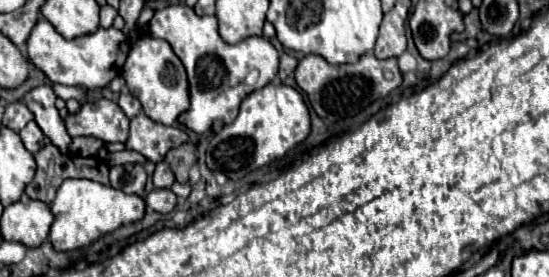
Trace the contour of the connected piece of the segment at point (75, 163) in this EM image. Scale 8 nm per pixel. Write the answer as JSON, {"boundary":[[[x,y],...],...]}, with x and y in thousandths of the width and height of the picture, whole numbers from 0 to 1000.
{"boundary":[[[87,520],[62,556],[69,614],[62,650],[47,671],[47,700],[62,722],[95,736],[106,671],[120,643],[160,643],[197,664],[197,592],[182,570],[149,570],[138,556],[113,556],[102,527]]]}

